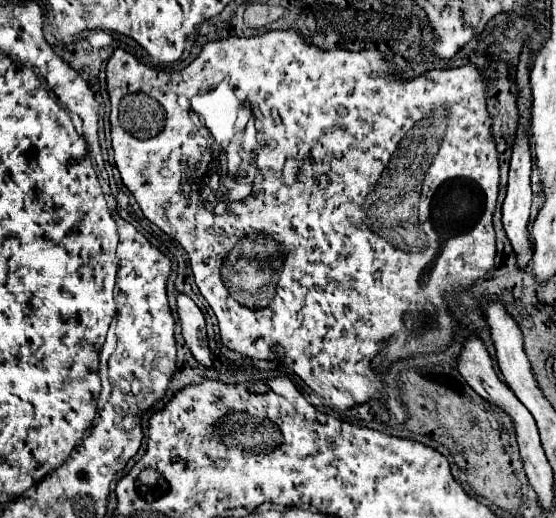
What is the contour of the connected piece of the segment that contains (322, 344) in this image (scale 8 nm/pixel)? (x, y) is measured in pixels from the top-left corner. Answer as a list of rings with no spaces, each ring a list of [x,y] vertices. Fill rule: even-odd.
[[[268,31],[264,35],[256,37],[228,37],[220,41],[210,41],[202,45],[202,51],[198,57],[182,69],[176,79],[170,83],[170,95],[178,97],[180,85],[184,81],[184,73],[194,73],[194,71],[206,71],[206,81],[222,81],[224,77],[230,77],[230,85],[234,89],[240,89],[250,101],[250,105],[266,105],[266,109],[252,107],[252,113],[262,117],[260,129],[260,149],[256,149],[254,157],[254,167],[251,165],[251,176],[254,179],[254,189],[248,197],[242,201],[234,201],[234,205],[226,205],[218,193],[214,193],[214,185],[206,185],[206,177],[210,177],[210,163],[214,157],[210,157],[210,137],[202,137],[200,127],[192,119],[190,111],[184,111],[180,105],[166,105],[166,73],[150,69],[142,65],[138,59],[134,59],[130,53],[124,49],[116,49],[106,65],[106,85],[108,85],[108,95],[112,101],[112,113],[110,113],[110,123],[112,123],[112,149],[114,149],[114,161],[116,167],[122,175],[124,185],[130,189],[130,193],[136,197],[142,213],[146,219],[150,219],[154,225],[158,225],[166,235],[172,239],[178,239],[180,245],[186,249],[190,257],[190,265],[194,271],[196,285],[204,299],[210,303],[218,317],[220,325],[220,339],[222,343],[232,349],[242,353],[244,357],[258,357],[258,359],[270,359],[270,361],[282,361],[284,365],[292,367],[298,377],[320,397],[330,401],[334,407],[346,411],[358,403],[366,403],[370,399],[378,399],[382,391],[382,383],[378,375],[374,373],[372,363],[388,353],[388,365],[396,359],[404,359],[408,355],[414,355],[420,351],[420,347],[428,349],[442,349],[444,345],[450,343],[452,333],[454,333],[454,319],[446,311],[444,295],[456,291],[458,287],[470,287],[476,279],[486,275],[492,265],[494,265],[494,255],[496,255],[496,243],[494,243],[494,229],[492,229],[492,213],[496,207],[496,197],[498,197],[498,153],[496,153],[496,143],[492,139],[490,131],[490,117],[486,111],[486,89],[482,83],[482,75],[474,65],[464,65],[456,69],[434,69],[426,71],[424,75],[412,79],[412,81],[396,81],[388,71],[388,61],[378,53],[378,51],[362,51],[362,53],[352,53],[352,51],[320,51],[318,47],[306,45],[302,37],[296,31]],[[290,157],[295,157],[302,161],[302,169],[296,175],[296,181],[286,185],[282,177],[282,165]],[[362,237],[378,237],[382,241],[382,257],[374,257],[374,261],[362,261]],[[428,305],[434,307],[436,321],[428,321]],[[414,337],[422,337],[418,345],[414,345]]]

